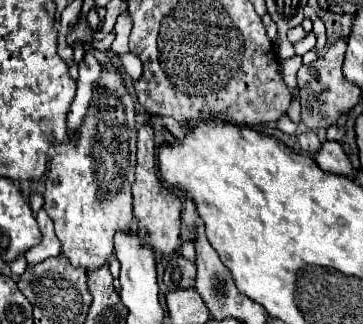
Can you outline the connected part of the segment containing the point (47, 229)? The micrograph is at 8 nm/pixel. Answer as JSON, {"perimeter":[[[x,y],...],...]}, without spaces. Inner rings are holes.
{"perimeter":[[[44,208],[38,210],[36,214],[36,220],[38,220],[38,226],[40,226],[40,232],[42,232],[42,242],[36,244],[34,248],[30,248],[24,256],[28,260],[28,264],[38,264],[46,258],[54,258],[60,254],[60,240],[56,238],[54,234],[54,224],[50,220],[50,216],[46,214]]]}

